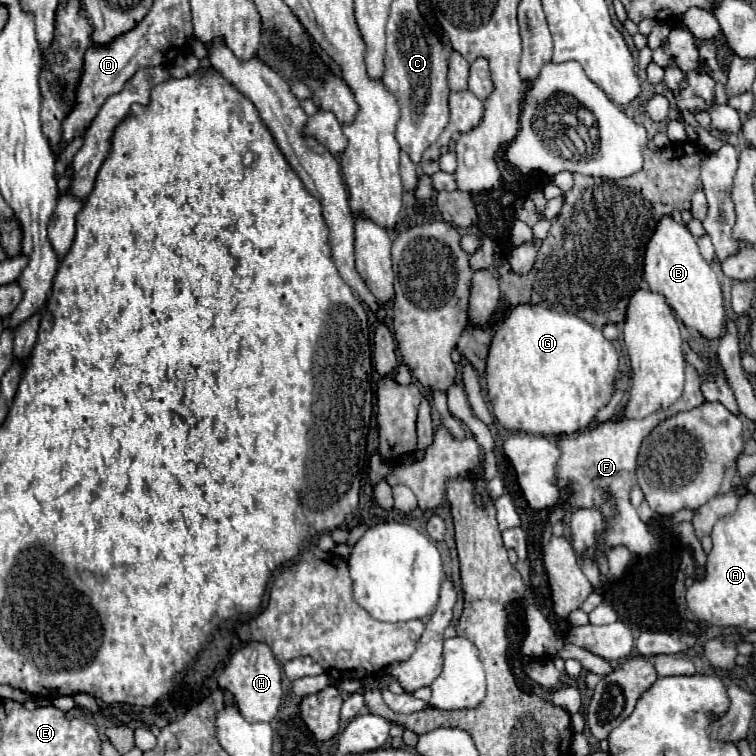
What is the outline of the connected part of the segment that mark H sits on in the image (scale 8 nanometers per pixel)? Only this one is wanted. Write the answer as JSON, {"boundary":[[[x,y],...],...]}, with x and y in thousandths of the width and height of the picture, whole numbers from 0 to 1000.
{"boundary":[[[333,849],[307,865],[302,881],[291,889],[288,905],[294,913],[310,918],[315,939],[331,955],[357,955],[365,950],[373,931],[373,886],[352,852]]]}

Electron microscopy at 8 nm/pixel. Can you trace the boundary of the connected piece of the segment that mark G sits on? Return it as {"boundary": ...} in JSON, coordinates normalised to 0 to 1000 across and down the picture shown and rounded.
{"boundary":[[[709,402],[680,405],[664,434],[653,442],[643,479],[643,508],[653,550],[669,569],[714,577],[754,577],[778,566],[791,542],[807,532],[812,521],[817,481],[820,471],[812,455],[799,447],[794,434],[778,429],[775,423]]]}

